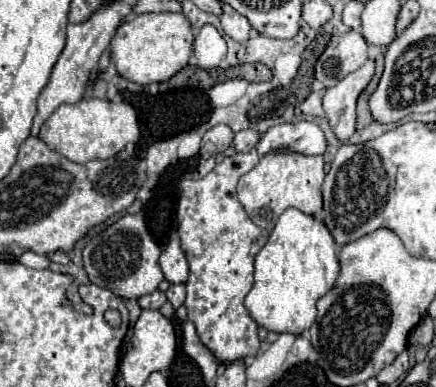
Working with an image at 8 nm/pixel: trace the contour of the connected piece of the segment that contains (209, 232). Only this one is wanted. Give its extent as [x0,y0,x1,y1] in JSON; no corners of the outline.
[176,148,270,364]

